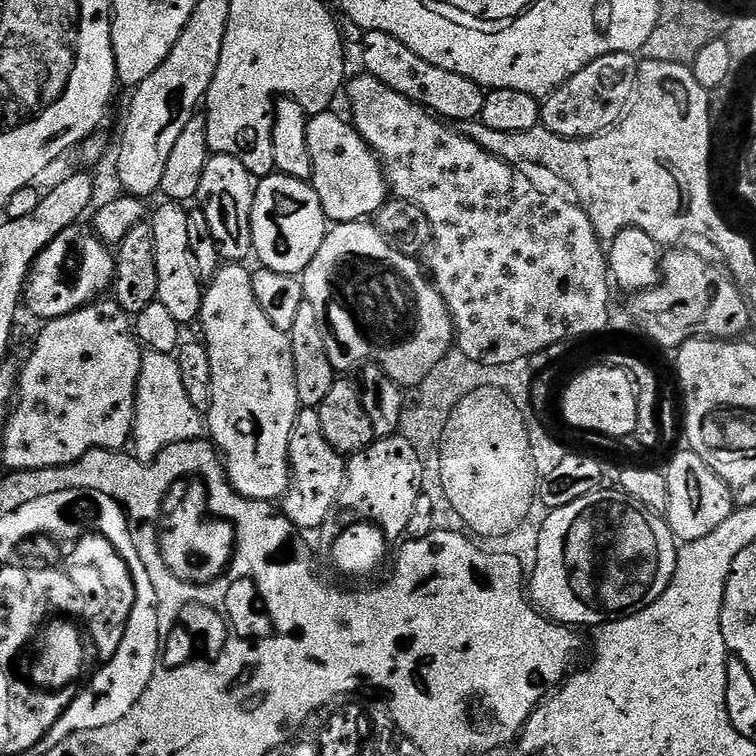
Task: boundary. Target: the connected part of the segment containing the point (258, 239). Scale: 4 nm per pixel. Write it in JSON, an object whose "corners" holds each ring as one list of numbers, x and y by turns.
{"corners":[[273,174,263,177,263,179,256,184,256,197,254,198,254,210,252,211,252,250,255,259,260,259,259,263,263,265,263,267,269,268,270,270,278,270,278,274,294,274,295,276,300,276,308,269,310,262,314,262,314,254,318,254,322,242,328,236,329,227,330,221,322,210,322,202,318,202,318,194,312,189,312,185,309,181]]}

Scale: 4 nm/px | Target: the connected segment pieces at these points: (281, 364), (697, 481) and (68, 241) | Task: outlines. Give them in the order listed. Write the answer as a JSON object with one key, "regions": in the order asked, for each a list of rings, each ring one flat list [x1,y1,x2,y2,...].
{"regions":[[[240,262,225,263,218,271,216,277,204,288,204,301,198,321,199,327,204,327,203,343,210,354,210,382,212,383,212,401,206,413,206,432,211,443,218,449,223,462,224,469,228,473,228,480,232,483,232,488,240,496,245,496,247,500,263,500,265,502,276,502,288,491,288,481,290,479,290,469,288,466,288,451,290,450,290,434,294,430,296,415,300,412,298,402,298,386,294,382,294,358,290,350,288,334,278,330,278,326,270,323,270,318,266,318,266,313,262,311,262,306,258,306,258,298,254,298,254,282,252,272,244,269,245,265]],[[690,450,683,451,669,462,668,468,666,467,670,486,670,506,666,519,668,529,677,541,689,544,698,538,706,538,710,530,718,530,718,526,722,526,722,522,730,518,734,501,726,482,722,482,722,478,718,478,718,474,714,474,714,470,710,470,710,466,706,466,706,462,698,458,698,454]],[[83,223,70,226,46,246,46,250,40,252,39,258,32,264,32,271,28,274,28,281,24,283,24,298,22,301,26,312,32,316,37,316,40,322,57,320,63,316,68,316,72,312,77,312,87,304,94,304,105,295,104,292,113,287,116,279,116,257,113,249,105,244,91,227,84,228]]]}

